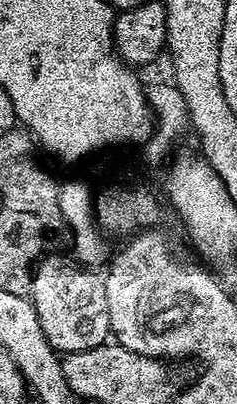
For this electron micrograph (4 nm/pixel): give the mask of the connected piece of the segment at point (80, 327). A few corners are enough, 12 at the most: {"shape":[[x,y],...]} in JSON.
{"shape":[[70,257],[38,259],[29,287],[64,355],[112,337],[104,279]]}

